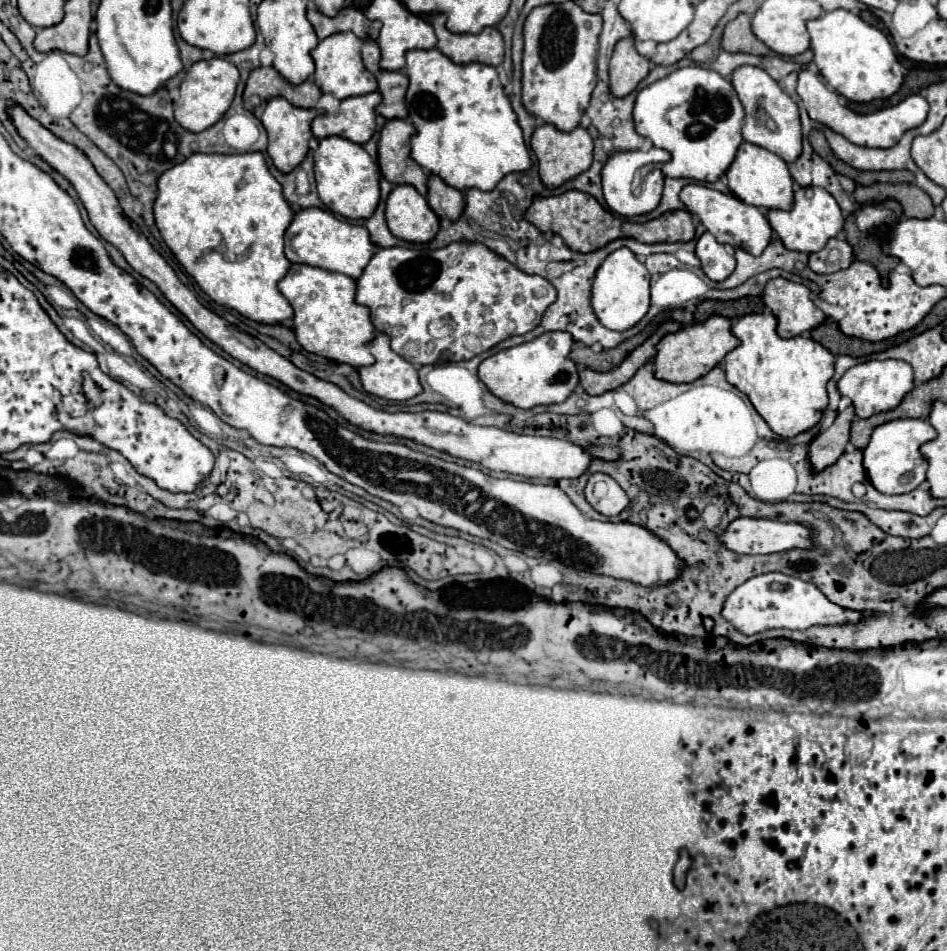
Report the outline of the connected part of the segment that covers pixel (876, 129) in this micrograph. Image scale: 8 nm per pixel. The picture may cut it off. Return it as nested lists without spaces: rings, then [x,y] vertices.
[[[802,70],[798,74],[798,96],[802,98],[802,104],[808,110],[812,120],[826,124],[834,132],[840,132],[844,138],[852,140],[854,144],[868,146],[868,148],[890,148],[892,144],[896,144],[896,140],[900,140],[900,136],[908,128],[920,126],[928,116],[928,102],[920,94],[912,94],[912,96],[904,98],[902,102],[898,102],[896,106],[890,106],[890,108],[884,108],[884,110],[878,110],[872,114],[856,114],[848,106],[842,106],[840,96],[832,88],[828,88],[820,80],[820,76],[812,70]]]

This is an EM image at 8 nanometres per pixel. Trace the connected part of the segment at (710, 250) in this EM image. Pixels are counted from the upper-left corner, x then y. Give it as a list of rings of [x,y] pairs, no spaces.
[[[704,232],[698,238],[698,242],[696,242],[696,256],[700,258],[704,274],[710,280],[714,280],[714,282],[726,280],[736,268],[734,256],[730,256],[726,252],[726,248],[710,232]]]

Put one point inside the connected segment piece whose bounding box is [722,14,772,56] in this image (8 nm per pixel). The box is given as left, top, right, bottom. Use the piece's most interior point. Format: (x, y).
(738, 37)

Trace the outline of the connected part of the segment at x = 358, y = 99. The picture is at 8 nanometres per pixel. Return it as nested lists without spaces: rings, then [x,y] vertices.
[[[380,92],[346,98],[340,102],[336,114],[324,114],[312,120],[312,134],[316,138],[342,136],[356,144],[364,144],[374,134],[376,106],[380,104],[380,100]]]

